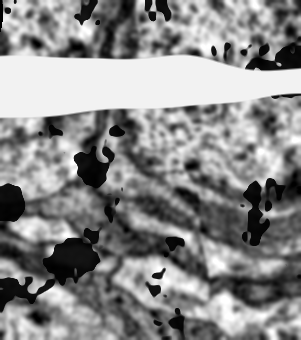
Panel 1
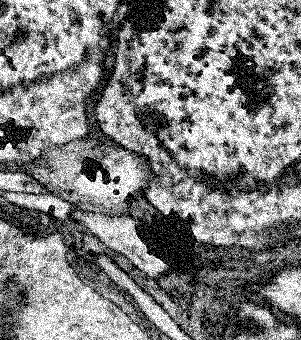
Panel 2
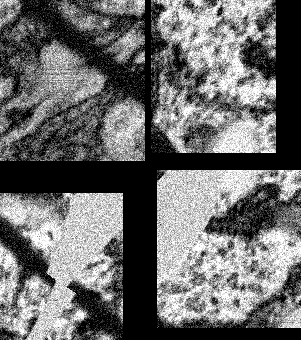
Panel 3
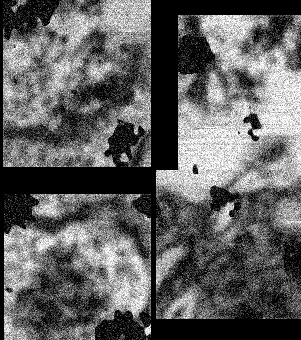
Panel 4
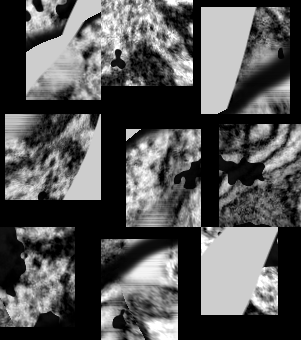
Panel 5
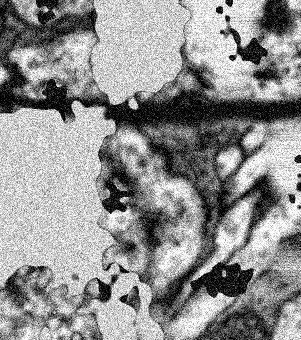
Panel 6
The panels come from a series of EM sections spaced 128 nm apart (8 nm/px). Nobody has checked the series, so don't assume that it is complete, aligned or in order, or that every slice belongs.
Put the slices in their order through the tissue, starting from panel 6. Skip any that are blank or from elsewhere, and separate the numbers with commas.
6, 5, 4, 3, 2, 1

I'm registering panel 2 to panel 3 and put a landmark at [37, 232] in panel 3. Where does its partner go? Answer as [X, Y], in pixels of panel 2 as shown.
[206, 27]

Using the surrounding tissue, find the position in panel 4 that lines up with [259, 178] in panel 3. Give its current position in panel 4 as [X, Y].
[76, 210]

